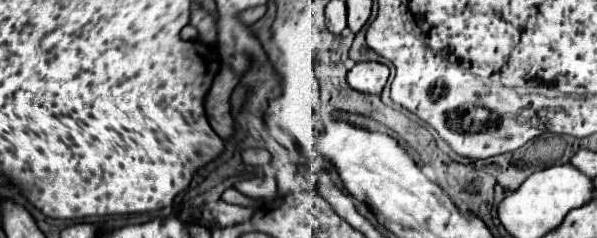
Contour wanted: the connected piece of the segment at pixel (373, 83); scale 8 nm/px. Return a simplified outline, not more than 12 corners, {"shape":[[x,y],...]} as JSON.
{"shape":[[357,62],[349,86],[381,94],[389,68],[381,62]]}

